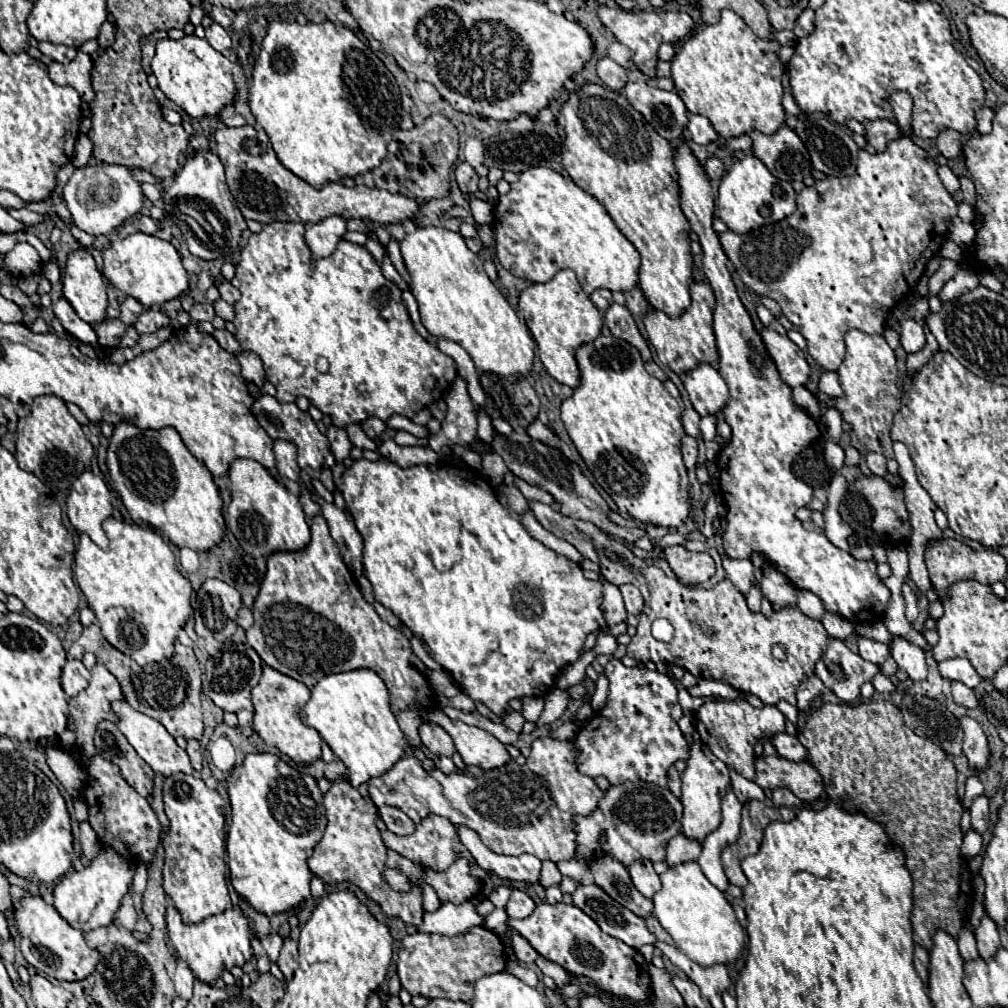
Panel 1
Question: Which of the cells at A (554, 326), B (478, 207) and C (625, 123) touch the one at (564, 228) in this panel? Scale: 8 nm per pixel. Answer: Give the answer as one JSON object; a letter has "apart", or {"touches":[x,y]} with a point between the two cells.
{"A":{"touches":[574,274]},"B":{"touches":[494,214]},"C":{"touches":[614,223]}}

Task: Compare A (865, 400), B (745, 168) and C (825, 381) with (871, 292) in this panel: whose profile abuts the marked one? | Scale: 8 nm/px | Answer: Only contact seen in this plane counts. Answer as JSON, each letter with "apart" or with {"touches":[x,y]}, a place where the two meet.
{"A":{"touches":[845,344]},"B":{"touches":[767,224]},"C":{"touches":[830,370]}}

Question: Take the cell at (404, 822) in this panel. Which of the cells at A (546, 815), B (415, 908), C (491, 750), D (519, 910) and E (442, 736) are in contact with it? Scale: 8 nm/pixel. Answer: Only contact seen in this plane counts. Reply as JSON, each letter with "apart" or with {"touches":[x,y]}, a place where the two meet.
{"A":{"touches":[400,810]},"B":{"touches":[377,812]},"C":"apart","D":"apart","E":"apart"}

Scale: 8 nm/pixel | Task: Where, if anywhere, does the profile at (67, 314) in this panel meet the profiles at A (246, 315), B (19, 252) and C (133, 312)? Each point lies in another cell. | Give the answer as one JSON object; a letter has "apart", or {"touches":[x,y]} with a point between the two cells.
{"A":"apart","B":"apart","C":"apart"}

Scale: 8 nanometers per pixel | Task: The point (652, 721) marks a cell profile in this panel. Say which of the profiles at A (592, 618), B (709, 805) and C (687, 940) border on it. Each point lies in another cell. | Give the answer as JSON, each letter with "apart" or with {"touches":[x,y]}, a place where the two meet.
{"A":"apart","B":{"touches":[689,752]},"C":"apart"}

